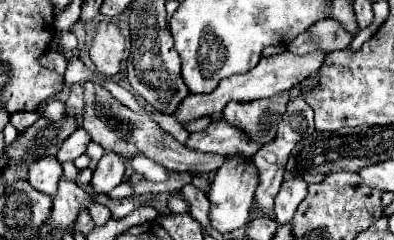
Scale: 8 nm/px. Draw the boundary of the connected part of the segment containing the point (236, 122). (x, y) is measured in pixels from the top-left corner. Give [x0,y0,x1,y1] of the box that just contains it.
[224,90,290,144]

